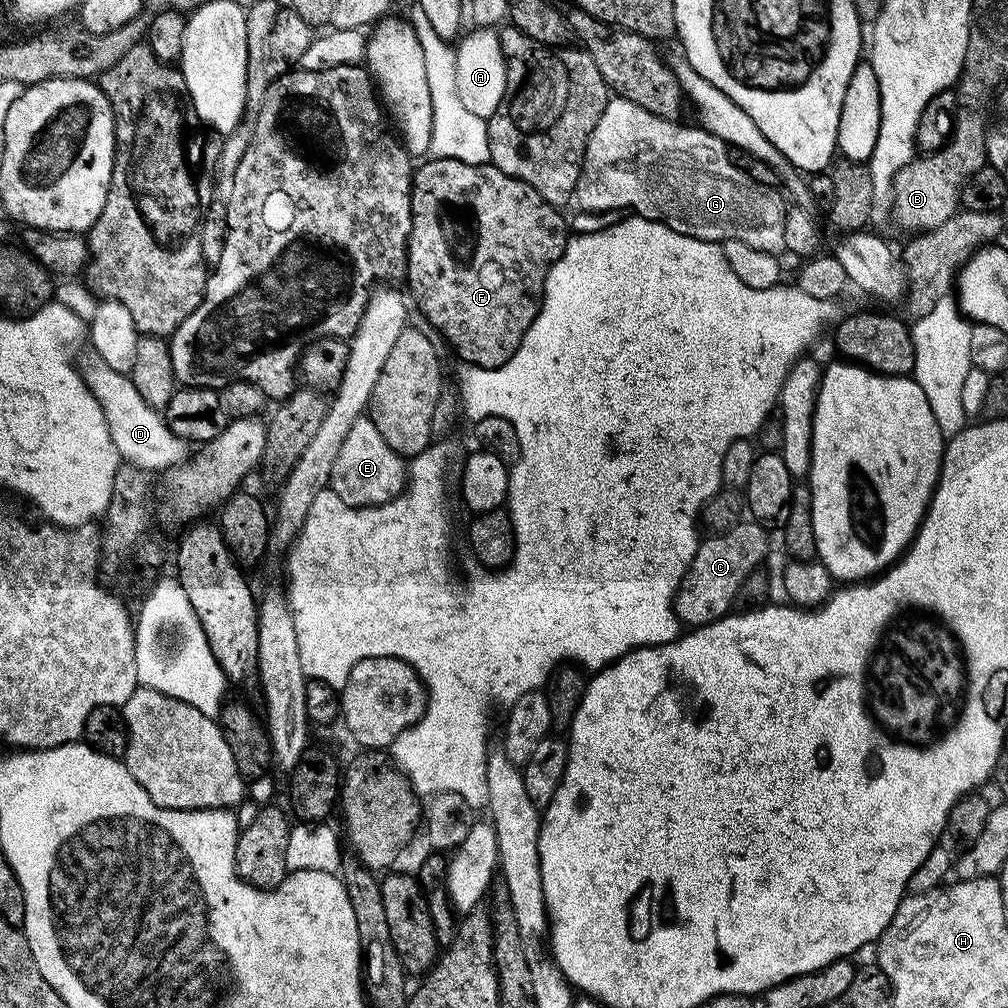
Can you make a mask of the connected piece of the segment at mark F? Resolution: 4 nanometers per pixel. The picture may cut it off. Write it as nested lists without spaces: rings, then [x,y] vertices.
[[[428,158],[424,165],[417,167],[412,173],[412,229],[408,239],[408,270],[406,273],[406,285],[412,291],[420,312],[438,328],[442,335],[448,339],[448,344],[461,356],[465,365],[474,368],[497,368],[502,366],[518,350],[522,338],[528,327],[532,325],[538,313],[540,313],[540,301],[544,299],[544,283],[549,270],[562,258],[570,239],[570,231],[564,225],[564,212],[556,208],[534,186],[526,186],[518,178],[510,178],[502,174],[490,162],[487,164],[471,164],[470,162],[458,162],[454,158]]]

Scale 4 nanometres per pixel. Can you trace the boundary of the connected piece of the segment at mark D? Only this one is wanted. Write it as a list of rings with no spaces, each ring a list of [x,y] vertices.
[[[94,350],[89,351],[82,370],[85,374],[84,384],[102,406],[103,416],[110,430],[110,439],[114,442],[117,457],[121,461],[133,464],[135,468],[143,468],[149,474],[158,474],[163,470],[171,470],[189,459],[189,441],[174,435],[168,429],[163,415],[146,402],[142,402],[142,394],[134,390],[131,375],[110,370],[110,366],[106,366],[106,362],[102,362],[102,358]]]

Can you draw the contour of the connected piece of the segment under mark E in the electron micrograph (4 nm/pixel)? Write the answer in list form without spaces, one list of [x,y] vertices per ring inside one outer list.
[[[367,415],[358,416],[334,460],[329,478],[331,491],[336,492],[338,498],[346,502],[346,506],[366,508],[389,504],[403,493],[407,483],[408,464],[405,457],[386,446],[386,438],[378,434],[378,426],[374,426],[374,422]]]

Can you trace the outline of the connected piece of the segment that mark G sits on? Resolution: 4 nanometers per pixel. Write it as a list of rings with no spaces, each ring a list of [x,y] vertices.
[[[612,98],[609,99],[606,110],[602,110],[602,118],[598,118],[598,126],[594,126],[594,134],[590,134],[590,142],[586,146],[586,154],[584,155],[584,165],[578,178],[574,204],[584,212],[612,212],[615,208],[628,208],[624,210],[637,216],[644,216],[647,220],[656,220],[660,224],[665,224],[670,230],[674,230],[678,234],[686,234],[690,238],[713,242],[737,240],[738,242],[746,242],[746,246],[754,246],[754,250],[775,253],[776,248],[784,243],[784,213],[786,211],[785,197],[783,195],[780,197],[776,191],[777,189],[771,185],[754,182],[754,178],[750,178],[750,174],[746,174],[732,161],[729,145],[704,128],[699,126],[687,128],[684,122],[663,120],[660,116],[650,114],[650,110],[642,110],[642,106],[638,106],[634,102]]]

